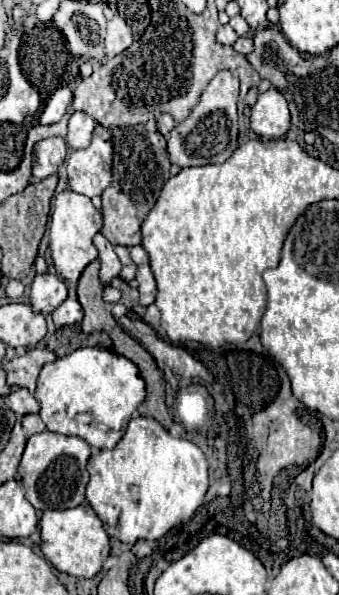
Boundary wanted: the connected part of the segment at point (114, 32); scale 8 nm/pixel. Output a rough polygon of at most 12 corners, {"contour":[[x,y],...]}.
{"contour":[[124,17],[108,21],[104,49],[126,51],[132,32]]}

